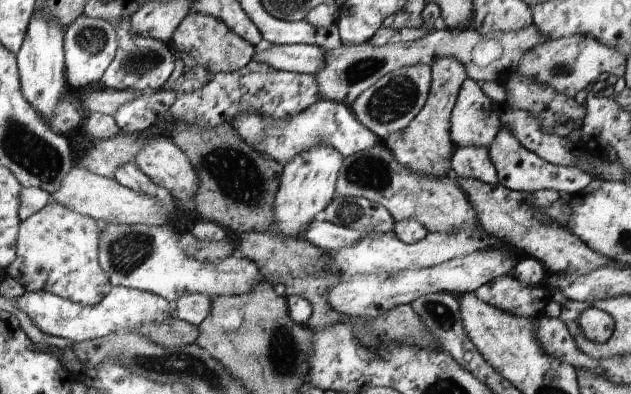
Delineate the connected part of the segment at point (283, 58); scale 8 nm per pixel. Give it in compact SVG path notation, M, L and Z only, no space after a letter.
M260 44L253 57L276 70L286 70L315 76L324 67L324 49L314 44Z

